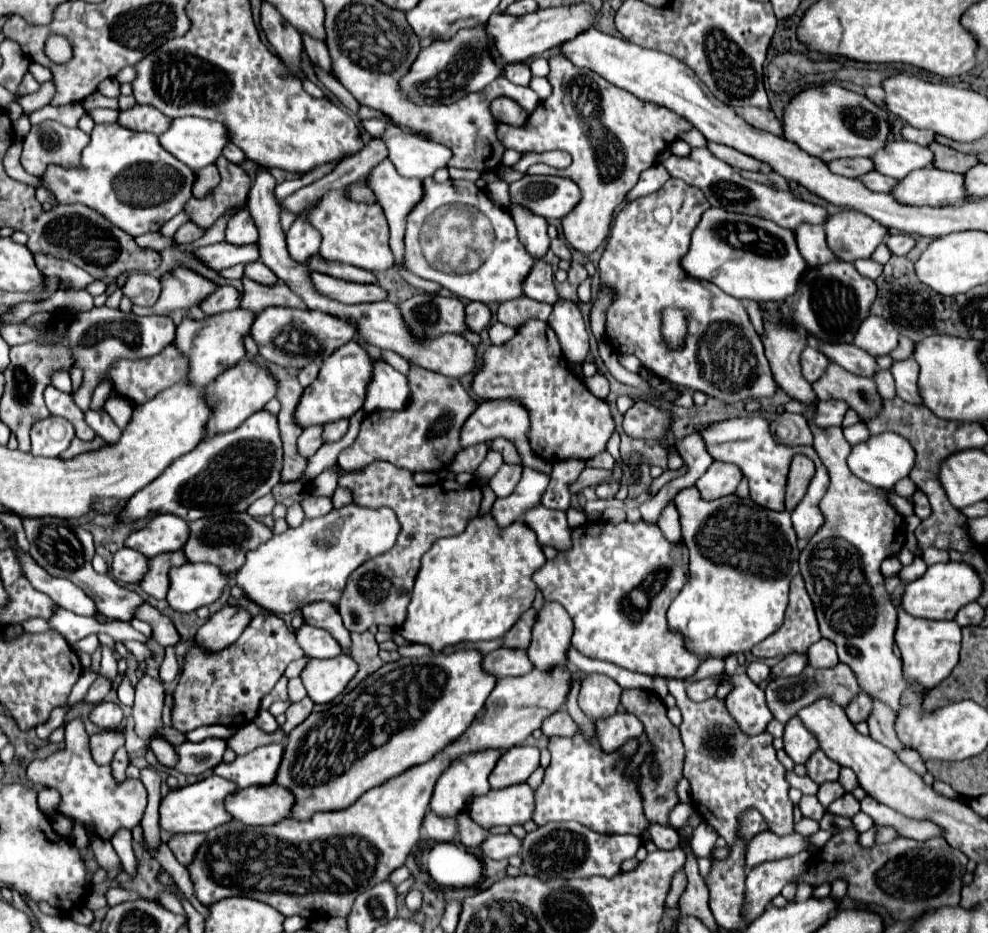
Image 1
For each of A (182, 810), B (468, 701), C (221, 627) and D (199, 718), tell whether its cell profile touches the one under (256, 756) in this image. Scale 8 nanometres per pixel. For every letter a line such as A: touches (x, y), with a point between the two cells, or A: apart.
A: touches (227, 779)
B: touches (278, 762)
C: apart
D: apart

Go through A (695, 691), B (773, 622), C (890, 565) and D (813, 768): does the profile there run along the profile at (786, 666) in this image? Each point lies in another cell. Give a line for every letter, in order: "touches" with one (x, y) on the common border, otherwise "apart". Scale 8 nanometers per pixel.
A: apart
B: apart
C: apart
D: apart

